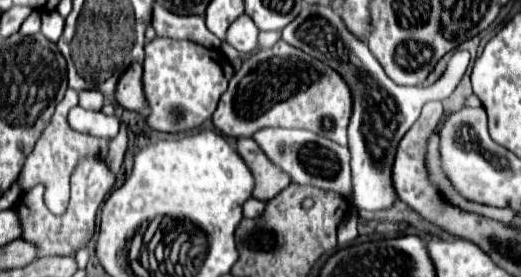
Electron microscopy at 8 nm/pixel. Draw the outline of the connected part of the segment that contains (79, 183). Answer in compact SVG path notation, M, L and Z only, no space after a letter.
M82 159L82 163L72 173L72 185L76 189L72 189L70 205L68 205L66 213L60 215L60 217L52 215L46 209L44 199L42 199L42 195L44 195L44 185L42 183L36 185L34 189L30 189L28 193L24 193L22 197L18 197L18 201L16 201L16 211L20 215L22 229L24 229L22 239L38 245L38 257L46 257L46 255L74 255L78 249L88 245L88 241L94 235L98 207L102 205L106 193L112 189L114 175L110 173L110 169L104 163L98 163L94 159Z

